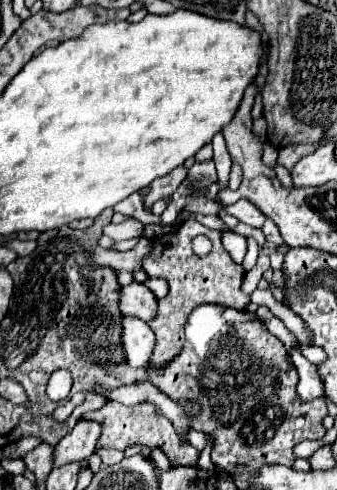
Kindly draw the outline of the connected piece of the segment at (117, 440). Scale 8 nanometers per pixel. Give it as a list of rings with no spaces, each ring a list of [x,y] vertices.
[[[105,404],[101,410],[89,412],[87,416],[103,422],[103,432],[101,432],[101,438],[97,440],[97,448],[125,450],[131,444],[145,444],[149,448],[159,446],[165,450],[171,464],[185,464],[185,466],[197,464],[197,458],[199,458],[197,448],[193,448],[189,442],[181,442],[181,436],[173,430],[173,424],[165,416],[161,416],[151,404],[139,404],[139,406]]]

